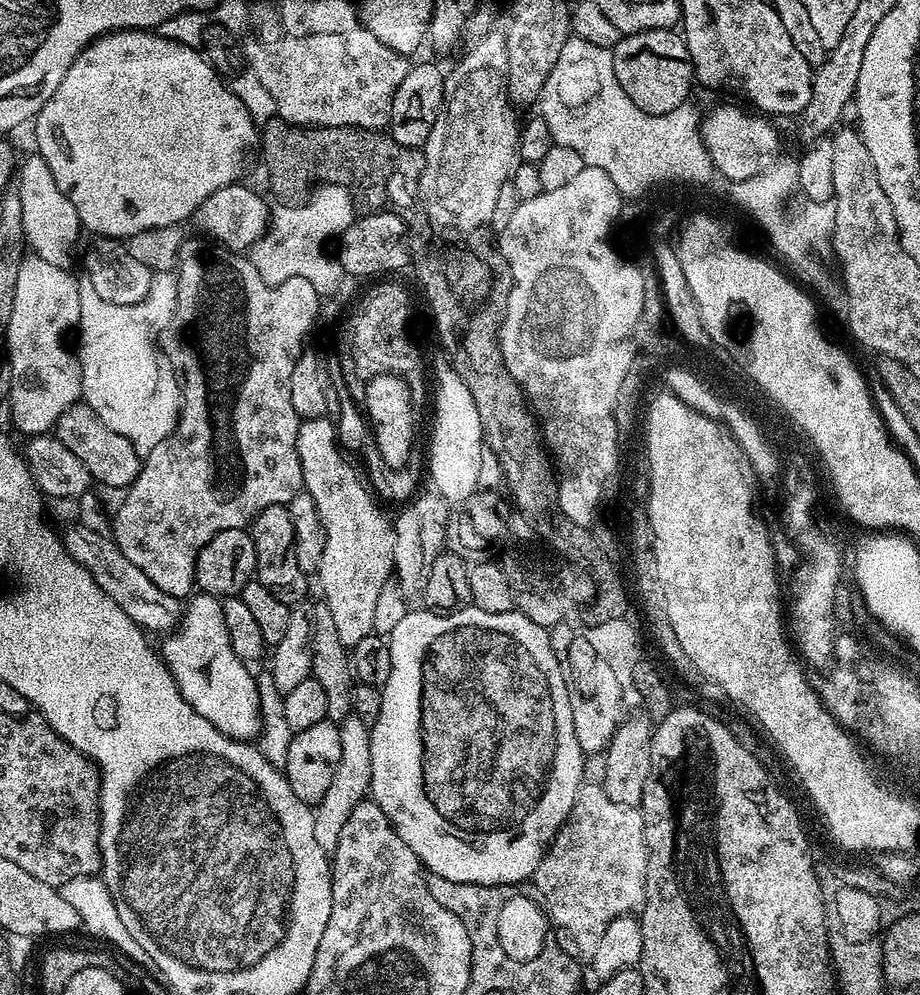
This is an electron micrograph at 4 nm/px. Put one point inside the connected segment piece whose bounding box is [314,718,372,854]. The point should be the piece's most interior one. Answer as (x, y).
(353, 781)

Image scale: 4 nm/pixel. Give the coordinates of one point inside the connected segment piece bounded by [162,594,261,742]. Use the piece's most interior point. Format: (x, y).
(217, 684)

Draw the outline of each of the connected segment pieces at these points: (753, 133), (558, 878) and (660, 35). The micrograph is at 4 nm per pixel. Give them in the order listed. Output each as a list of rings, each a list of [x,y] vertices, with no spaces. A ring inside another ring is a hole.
[[[716,108],[700,122],[700,137],[712,159],[713,169],[719,175],[721,172],[728,182],[750,179],[758,174],[773,163],[772,155],[780,148],[780,136],[775,126],[767,124],[772,122],[763,115],[748,112],[740,108]]]
[[[585,782],[581,784],[574,798],[574,806],[565,818],[564,825],[557,830],[552,843],[547,845],[544,857],[534,873],[534,888],[551,923],[555,927],[557,924],[558,927],[565,928],[572,935],[577,950],[584,958],[591,958],[594,950],[598,950],[598,942],[606,926],[610,926],[614,918],[636,914],[643,909],[647,865],[648,847],[644,833],[644,813],[639,807],[618,806],[618,802],[606,798],[599,783]]]
[[[659,28],[621,35],[612,49],[614,74],[630,102],[651,116],[661,116],[682,106],[694,85],[692,59],[679,31]]]

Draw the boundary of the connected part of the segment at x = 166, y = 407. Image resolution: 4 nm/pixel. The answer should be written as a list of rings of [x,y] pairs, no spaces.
[[[172,272],[155,273],[150,282],[149,293],[146,294],[144,300],[136,305],[111,305],[109,302],[102,301],[98,298],[97,291],[87,282],[80,284],[80,323],[78,325],[78,333],[80,332],[80,348],[78,347],[78,355],[80,358],[80,373],[82,374],[82,393],[83,403],[88,404],[98,414],[98,418],[111,432],[122,434],[128,441],[135,446],[136,451],[146,454],[154,446],[158,446],[158,442],[162,442],[174,429],[176,429],[176,420],[180,417],[180,384],[176,380],[176,376],[171,370],[166,370],[162,363],[162,353],[159,346],[160,333],[170,322],[170,318],[176,309],[176,276]]]

